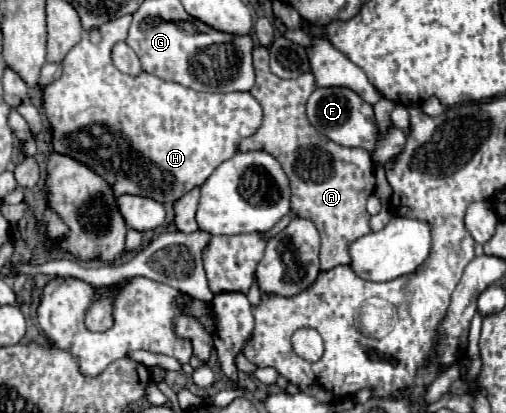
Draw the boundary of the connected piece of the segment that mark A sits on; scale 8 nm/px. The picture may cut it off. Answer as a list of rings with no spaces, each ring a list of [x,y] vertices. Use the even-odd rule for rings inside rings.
[[[259,46],[253,52],[257,82],[251,94],[263,106],[263,126],[249,138],[243,138],[237,146],[239,152],[265,150],[271,152],[285,168],[291,180],[291,210],[311,220],[321,234],[321,270],[331,270],[339,264],[349,264],[349,244],[359,236],[369,234],[369,212],[365,208],[367,198],[375,190],[375,174],[371,154],[363,148],[345,148],[325,136],[321,136],[305,116],[307,96],[317,88],[311,72],[301,74],[295,80],[277,78],[269,70],[269,52]]]

